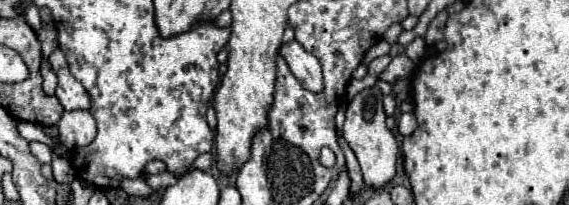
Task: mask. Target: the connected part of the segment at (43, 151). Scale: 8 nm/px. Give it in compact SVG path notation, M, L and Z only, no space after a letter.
M31 141L29 145L31 145L31 153L37 157L37 161L39 161L39 163L51 163L53 153L51 153L49 145L39 143L39 141Z

